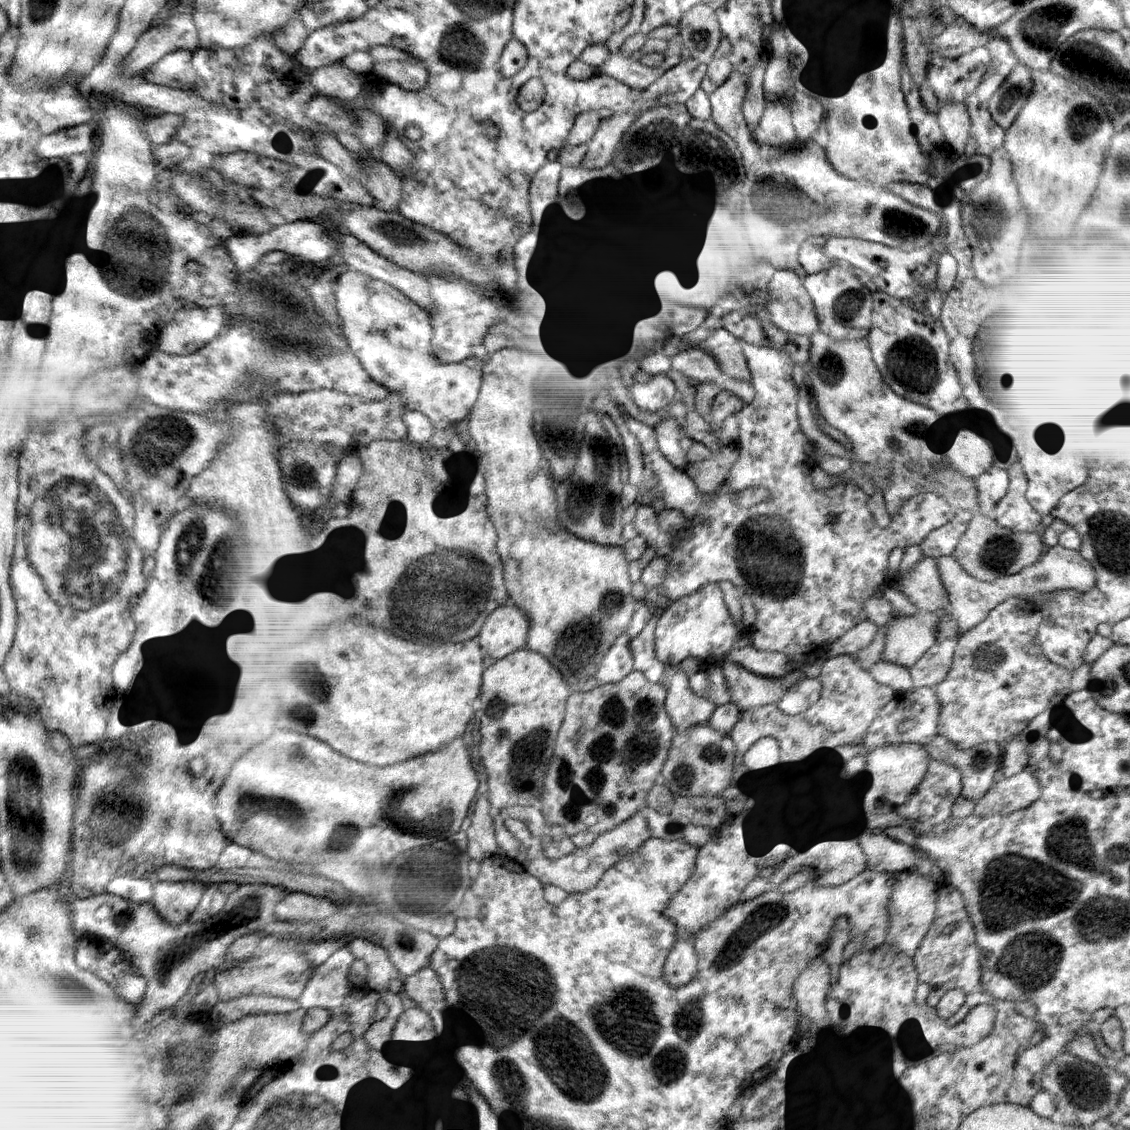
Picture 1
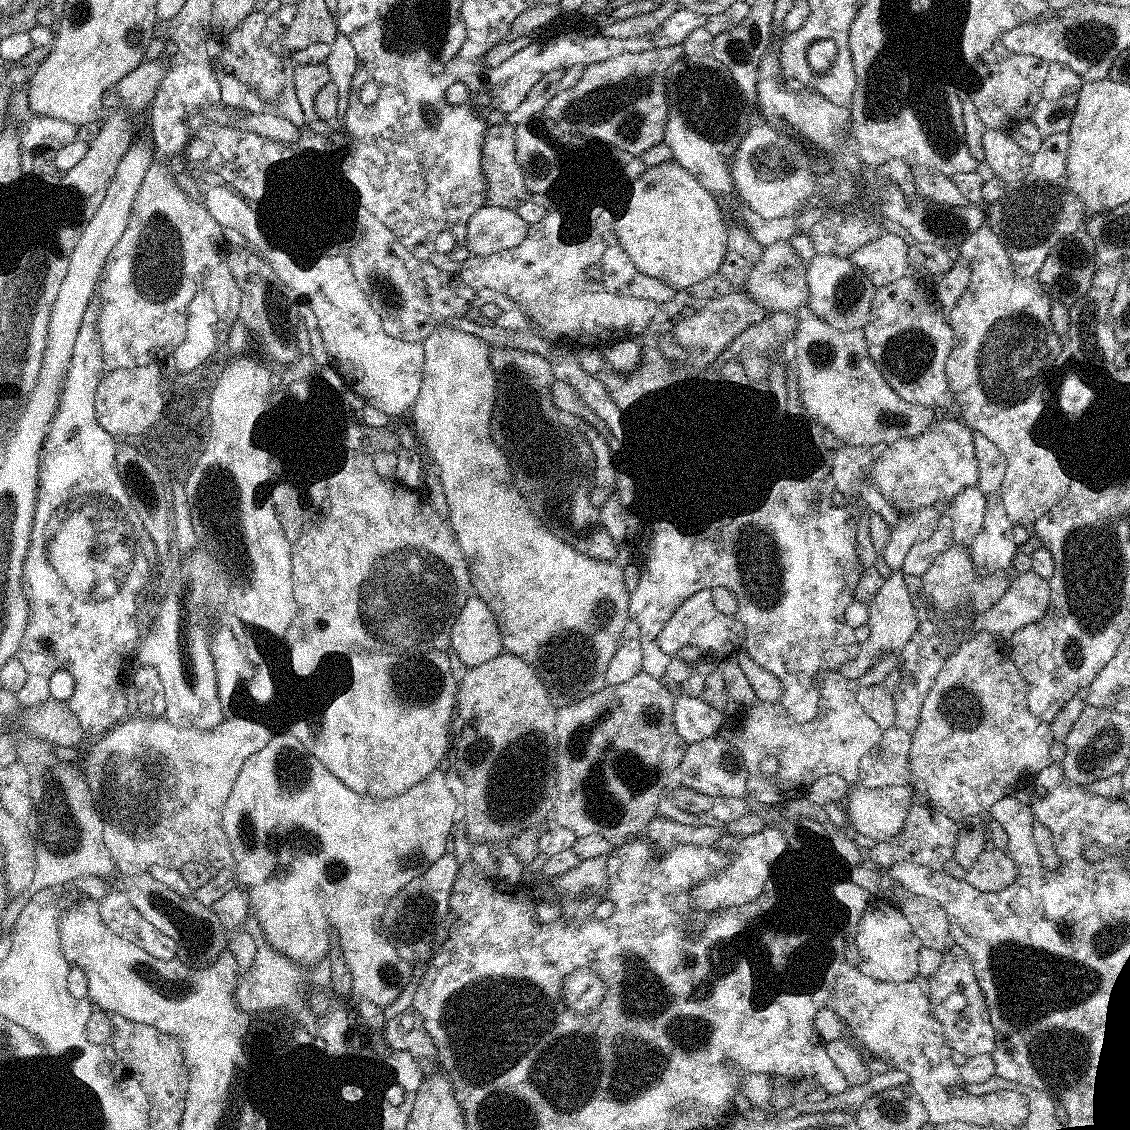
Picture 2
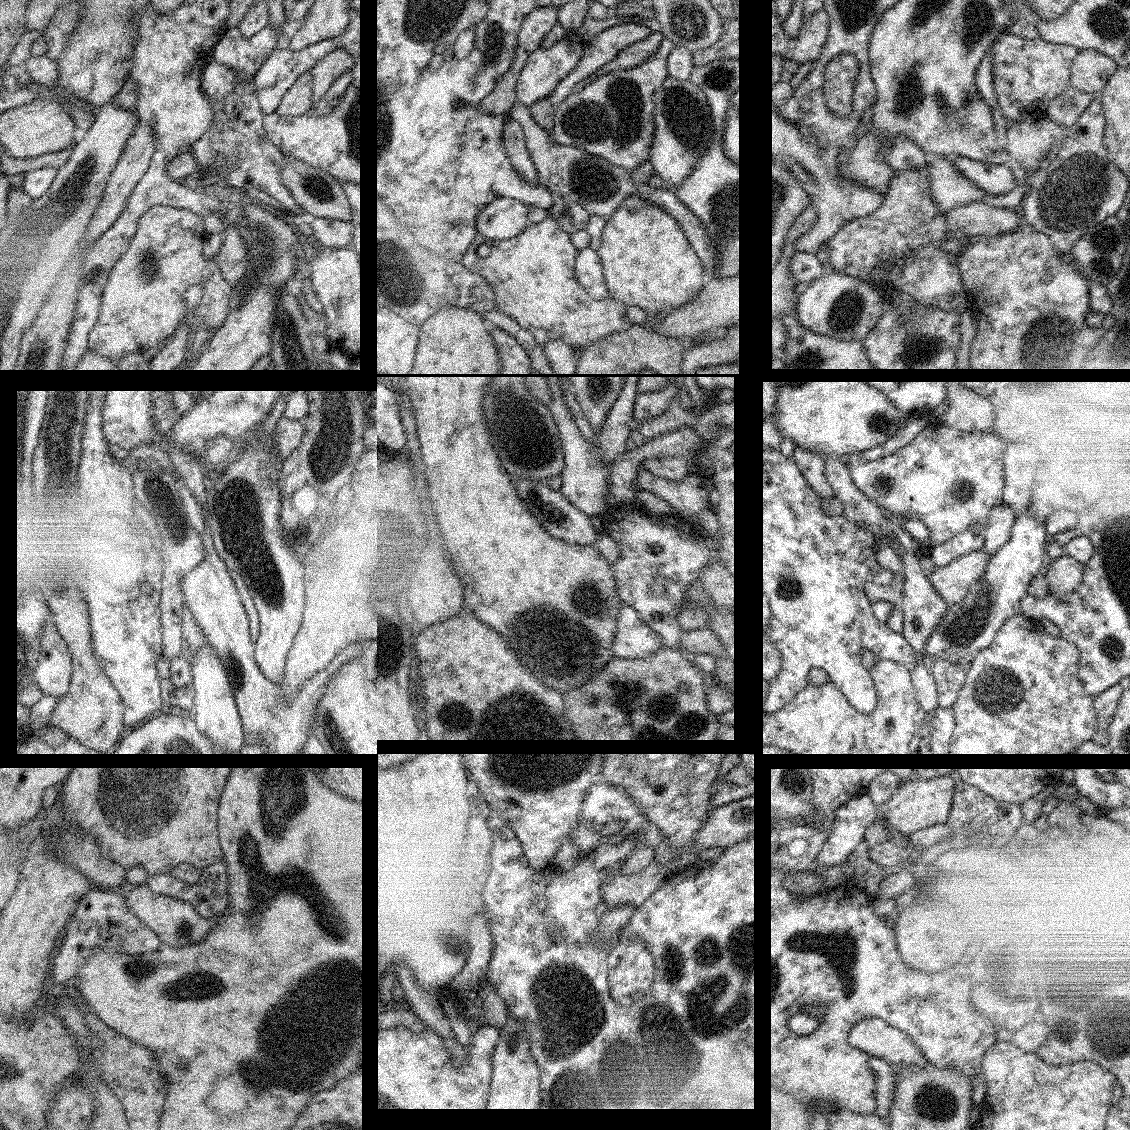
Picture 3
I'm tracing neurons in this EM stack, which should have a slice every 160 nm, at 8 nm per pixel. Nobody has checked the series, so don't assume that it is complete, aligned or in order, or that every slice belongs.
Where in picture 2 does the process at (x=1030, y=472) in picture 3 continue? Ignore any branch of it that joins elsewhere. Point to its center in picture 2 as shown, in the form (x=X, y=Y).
(x=992, y=466)

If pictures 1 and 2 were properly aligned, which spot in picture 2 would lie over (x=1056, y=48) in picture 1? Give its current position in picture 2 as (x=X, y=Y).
(x=1112, y=62)

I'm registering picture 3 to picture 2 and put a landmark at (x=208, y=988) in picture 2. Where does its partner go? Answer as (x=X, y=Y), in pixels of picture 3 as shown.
(x=201, y=993)

